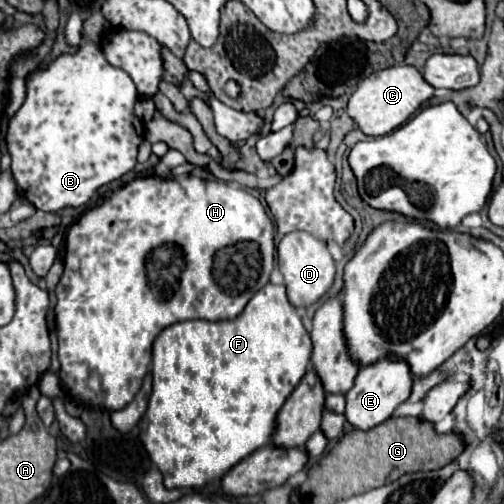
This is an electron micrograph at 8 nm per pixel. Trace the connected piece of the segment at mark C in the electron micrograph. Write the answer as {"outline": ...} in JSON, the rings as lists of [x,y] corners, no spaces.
{"outline":[[[394,65],[390,69],[382,69],[382,71],[368,75],[356,87],[356,91],[350,95],[346,111],[364,135],[380,137],[380,135],[386,135],[386,133],[394,131],[396,127],[404,125],[410,119],[410,115],[424,101],[428,101],[432,97],[432,93],[434,93],[434,87],[424,81],[424,77],[420,75],[418,69],[414,69],[410,65]]]}

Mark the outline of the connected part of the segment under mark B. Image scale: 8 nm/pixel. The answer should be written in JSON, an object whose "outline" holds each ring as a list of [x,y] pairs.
{"outline":[[[84,41],[74,55],[60,55],[48,65],[46,71],[34,71],[28,75],[26,101],[12,117],[6,145],[12,155],[12,177],[20,193],[40,211],[60,211],[66,207],[86,205],[96,191],[126,175],[136,165],[138,147],[144,141],[134,115],[136,85],[130,75],[118,67],[112,67],[94,41]]]}

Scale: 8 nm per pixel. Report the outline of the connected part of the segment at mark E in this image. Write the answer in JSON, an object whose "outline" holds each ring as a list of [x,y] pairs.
{"outline":[[[378,359],[358,371],[354,387],[346,393],[346,419],[356,427],[356,429],[372,429],[380,423],[384,423],[388,417],[392,417],[394,409],[404,403],[414,385],[414,375],[404,359]]]}

